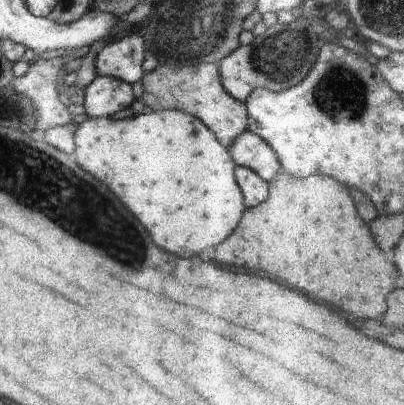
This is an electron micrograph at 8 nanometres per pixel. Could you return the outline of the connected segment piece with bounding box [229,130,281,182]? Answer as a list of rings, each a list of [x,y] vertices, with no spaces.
[[[248,130],[232,142],[229,152],[235,165],[250,168],[266,182],[270,182],[280,171],[274,150],[262,138]]]

